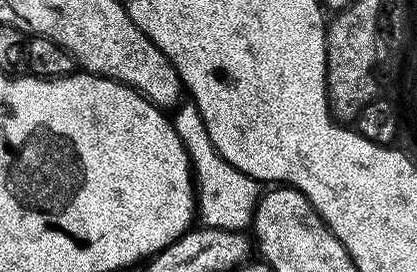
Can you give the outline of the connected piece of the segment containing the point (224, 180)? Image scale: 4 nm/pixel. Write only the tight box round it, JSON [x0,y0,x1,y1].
[172,104,259,232]

